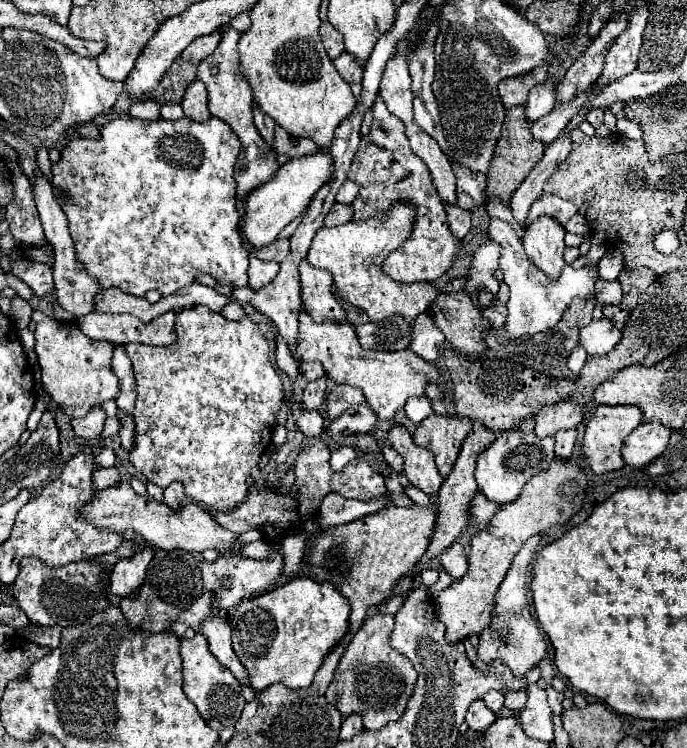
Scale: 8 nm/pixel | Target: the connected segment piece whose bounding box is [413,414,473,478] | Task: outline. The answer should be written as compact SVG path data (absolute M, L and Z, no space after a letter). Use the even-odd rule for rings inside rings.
M433 414L417 426L417 430L413 432L413 440L415 444L425 446L435 454L439 474L447 478L471 428L473 424L469 418Z

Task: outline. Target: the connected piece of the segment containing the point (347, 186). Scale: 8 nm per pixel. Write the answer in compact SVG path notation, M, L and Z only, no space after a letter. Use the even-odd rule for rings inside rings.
M347 180L347 182L343 182L343 184L341 184L341 188L337 190L335 200L337 200L337 202L341 202L341 204L351 204L351 202L355 200L357 192L359 192L359 186L357 186L355 182Z

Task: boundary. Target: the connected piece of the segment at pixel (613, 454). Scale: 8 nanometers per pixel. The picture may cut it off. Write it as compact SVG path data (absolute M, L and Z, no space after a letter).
M599 406L589 424L585 426L585 436L581 440L581 450L595 474L613 472L625 466L621 458L621 446L625 438L643 422L643 412L637 406Z

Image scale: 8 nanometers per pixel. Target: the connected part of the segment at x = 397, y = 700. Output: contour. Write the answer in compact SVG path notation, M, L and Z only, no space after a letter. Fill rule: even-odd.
M375 612L371 614L363 626L357 630L353 640L349 642L345 654L339 660L335 670L335 678L327 688L327 702L335 704L343 716L353 712L361 712L365 718L365 728L377 730L387 722L401 718L405 712L405 704L413 692L413 684L417 680L417 672L413 664L401 656L395 648L389 646L389 634L393 630L393 616Z

